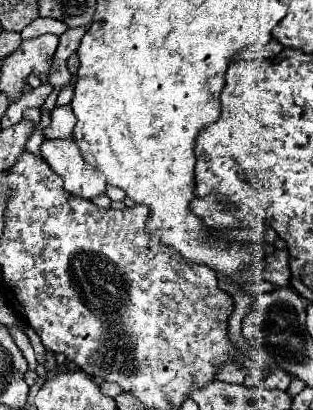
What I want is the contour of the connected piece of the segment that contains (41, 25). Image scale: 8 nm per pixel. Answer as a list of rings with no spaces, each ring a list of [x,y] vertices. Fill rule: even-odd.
[[[38,17],[34,19],[26,29],[22,30],[22,39],[31,39],[36,35],[44,35],[44,33],[54,33],[54,35],[62,35],[66,31],[66,25],[62,21],[56,21],[56,19],[44,19],[44,17]]]

